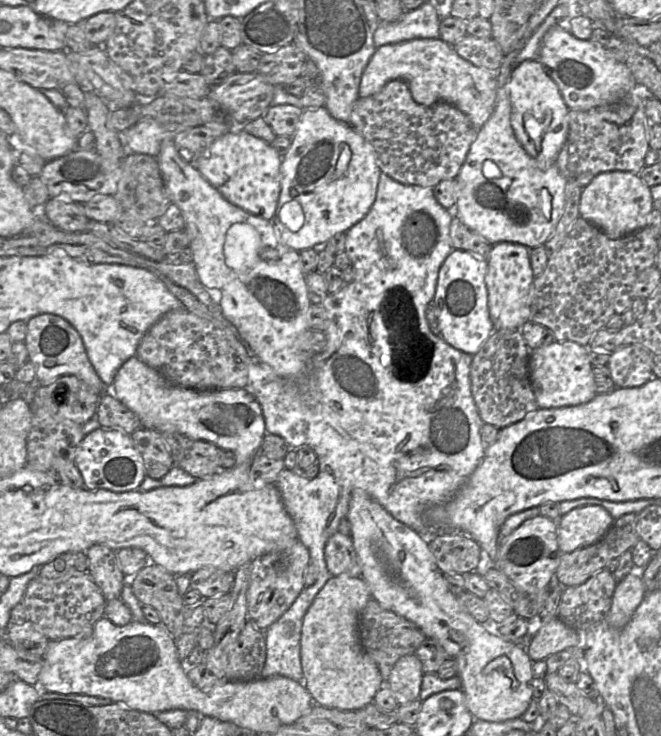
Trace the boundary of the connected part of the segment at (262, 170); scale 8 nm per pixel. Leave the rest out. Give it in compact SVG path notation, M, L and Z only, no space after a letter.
M240 127L217 138L195 167L228 202L271 222L281 191L282 158L264 140Z

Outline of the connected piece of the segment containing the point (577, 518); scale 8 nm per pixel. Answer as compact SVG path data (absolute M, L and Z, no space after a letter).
M601 506L575 508L557 520L558 544L562 553L595 544L614 523L613 517Z

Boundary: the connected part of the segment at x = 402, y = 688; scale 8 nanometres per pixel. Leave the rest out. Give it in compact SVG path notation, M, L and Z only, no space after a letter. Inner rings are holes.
M415 653L403 656L396 662L387 685L398 705L404 705L419 698L423 676L422 663Z

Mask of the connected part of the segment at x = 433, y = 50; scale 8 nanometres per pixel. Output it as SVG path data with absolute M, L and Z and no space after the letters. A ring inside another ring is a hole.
M439 38L413 39L376 48L362 73L358 91L359 97L368 97L377 93L392 80L404 81L417 104L431 106L437 102L444 101L454 105L468 116L476 129L484 125L494 110L497 94L497 74L466 61L456 53L452 45Z

